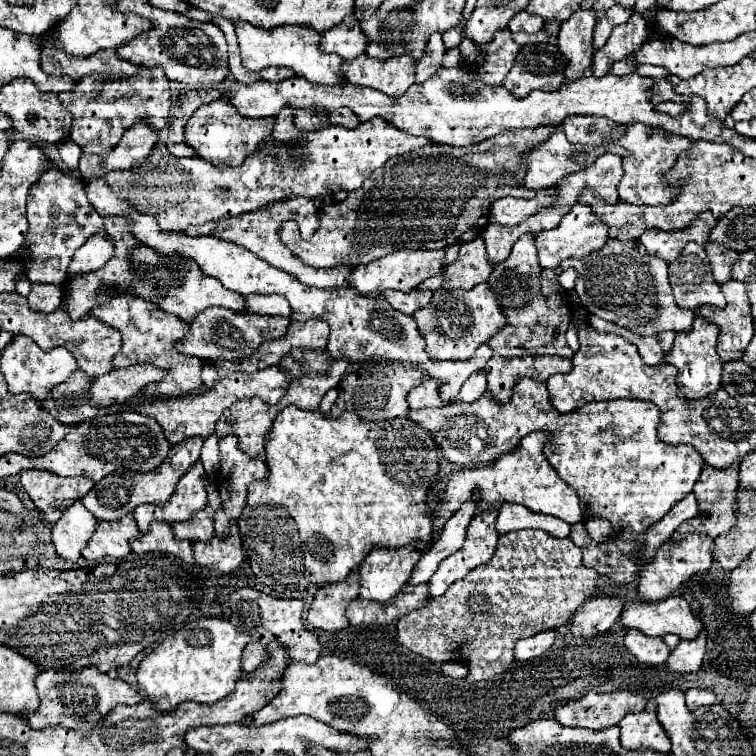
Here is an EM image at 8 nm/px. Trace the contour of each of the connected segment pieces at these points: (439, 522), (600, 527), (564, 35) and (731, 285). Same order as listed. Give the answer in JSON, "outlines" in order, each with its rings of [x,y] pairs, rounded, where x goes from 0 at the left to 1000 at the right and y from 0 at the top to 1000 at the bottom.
{"outlines":[[[[721,569],[702,571],[700,577],[689,579],[689,587],[684,593],[663,601],[655,611],[649,611],[639,619],[615,619],[615,622],[602,624],[594,632],[589,648],[583,651],[583,659],[578,661],[581,667],[575,667],[570,672],[570,677],[573,677],[573,712],[581,709],[586,693],[604,677],[604,672],[612,664],[620,664],[631,648],[636,651],[636,664],[642,672],[663,669],[665,664],[681,664],[681,667],[692,667],[694,672],[700,672],[705,677],[737,683],[737,685],[747,688],[750,693],[769,690],[771,683],[769,683],[766,659],[763,659],[761,648],[739,635],[734,619],[724,611],[721,601],[718,601],[718,593],[724,585],[726,585],[726,571],[721,571]]],[[[776,688],[774,698],[776,698],[776,704],[779,704],[779,709],[784,714],[790,714],[790,717],[806,714],[803,712],[803,690],[800,688]]],[[[766,11],[739,37],[737,58],[753,82],[753,87],[747,93],[753,106],[771,101],[774,90],[784,79],[787,66],[782,61],[782,48],[784,48],[787,32],[790,32],[790,16],[784,11],[779,11],[779,13]]],[[[978,370],[959,373],[954,378],[954,386],[959,389],[962,405],[954,410],[933,405],[925,410],[925,415],[951,431],[954,442],[948,452],[948,466],[956,479],[970,479],[983,474],[983,466],[996,447],[996,421],[985,378]]]]}

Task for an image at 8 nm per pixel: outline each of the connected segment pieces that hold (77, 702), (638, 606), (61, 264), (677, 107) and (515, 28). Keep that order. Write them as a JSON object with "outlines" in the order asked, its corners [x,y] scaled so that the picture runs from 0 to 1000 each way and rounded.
{"outlines":[[[[112,881],[102,889],[54,886],[46,902],[49,902],[54,934],[49,937],[46,944],[36,947],[41,963],[81,958],[83,963],[97,963],[99,968],[120,968],[123,960],[131,958],[152,934],[157,931],[176,934],[176,929],[189,926],[189,921],[179,910],[173,910],[168,902],[139,894],[126,881]]],[[[888,788],[874,796],[829,799],[821,815],[824,828],[843,831],[856,841],[896,839],[903,847],[919,847],[930,836],[930,823],[917,812],[909,794]]],[[[67,214],[49,243],[38,249],[36,288],[38,310],[33,315],[33,323],[28,325],[28,339],[33,347],[33,362],[41,373],[83,373],[99,331],[112,323],[120,310],[136,302],[136,288],[126,280],[112,259],[110,238],[75,222],[73,214]]],[[[874,135],[869,140],[872,148],[880,148],[885,153],[898,153],[901,148],[906,148],[906,143],[909,143],[909,135]]],[[[684,16],[684,21],[676,24],[673,29],[673,40],[676,42],[697,42],[697,45],[705,45],[710,40],[718,37],[718,26],[713,21],[705,21],[700,16]]]]}

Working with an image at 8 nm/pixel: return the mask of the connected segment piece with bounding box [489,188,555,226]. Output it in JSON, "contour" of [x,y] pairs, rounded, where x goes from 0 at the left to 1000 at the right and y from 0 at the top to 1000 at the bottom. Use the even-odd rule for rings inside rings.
{"contour":[[[721,249],[710,254],[702,265],[687,265],[687,262],[663,262],[652,267],[652,275],[647,280],[647,294],[665,296],[665,299],[681,299],[692,294],[705,280],[713,280],[718,272],[731,270],[734,259]]]}

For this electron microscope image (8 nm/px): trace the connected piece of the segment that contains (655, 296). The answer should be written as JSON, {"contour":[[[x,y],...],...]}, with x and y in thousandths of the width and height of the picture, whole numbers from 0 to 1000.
{"contour":[[[806,317],[800,323],[800,328],[779,336],[779,341],[774,344],[747,344],[742,349],[745,357],[750,354],[761,354],[763,357],[763,373],[761,373],[761,386],[769,397],[769,402],[776,407],[776,413],[813,426],[835,439],[843,439],[848,444],[866,444],[869,439],[911,439],[911,434],[917,434],[917,423],[919,423],[919,410],[903,410],[893,402],[890,397],[890,386],[888,386],[888,376],[882,370],[882,347],[880,344],[869,344],[864,339],[858,339],[853,333],[853,328],[848,325],[848,320],[843,317],[832,317],[832,320],[821,320],[821,317]]]}

